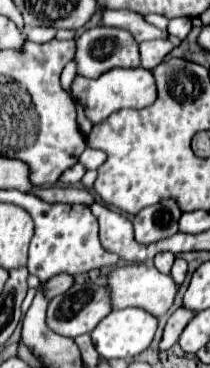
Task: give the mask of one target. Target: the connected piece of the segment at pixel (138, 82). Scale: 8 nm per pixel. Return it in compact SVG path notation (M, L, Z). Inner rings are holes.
M142 67L110 69L102 77L90 79L88 83L92 83L92 87L86 91L86 97L82 99L82 103L86 107L86 115L88 115L88 119L92 119L92 123L104 121L110 113L114 113L118 109L144 109L156 101L156 79L148 69L142 69Z

